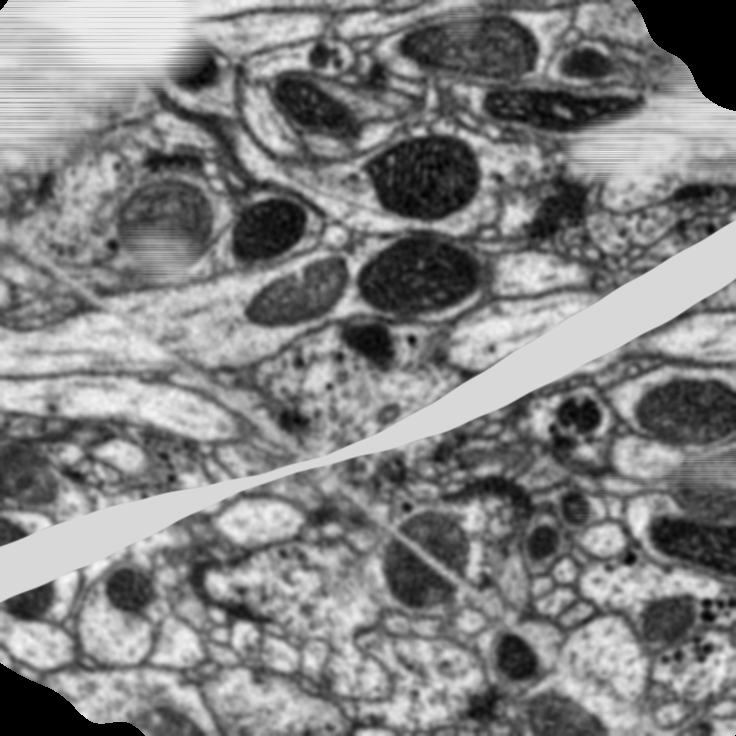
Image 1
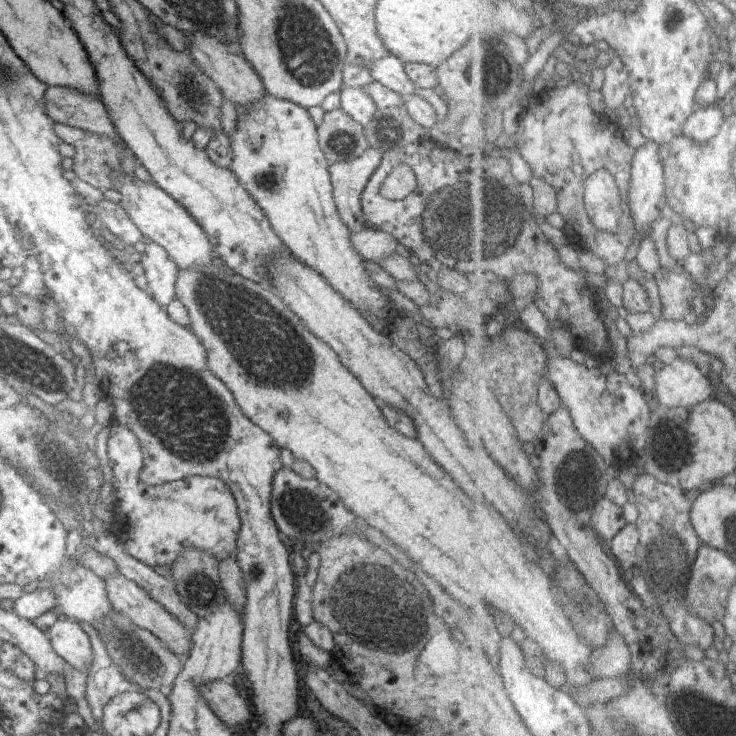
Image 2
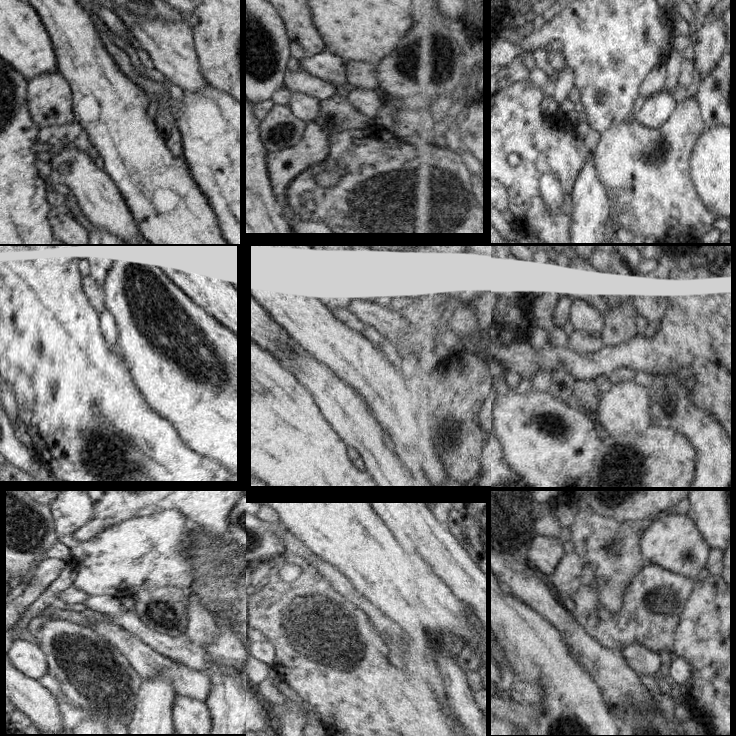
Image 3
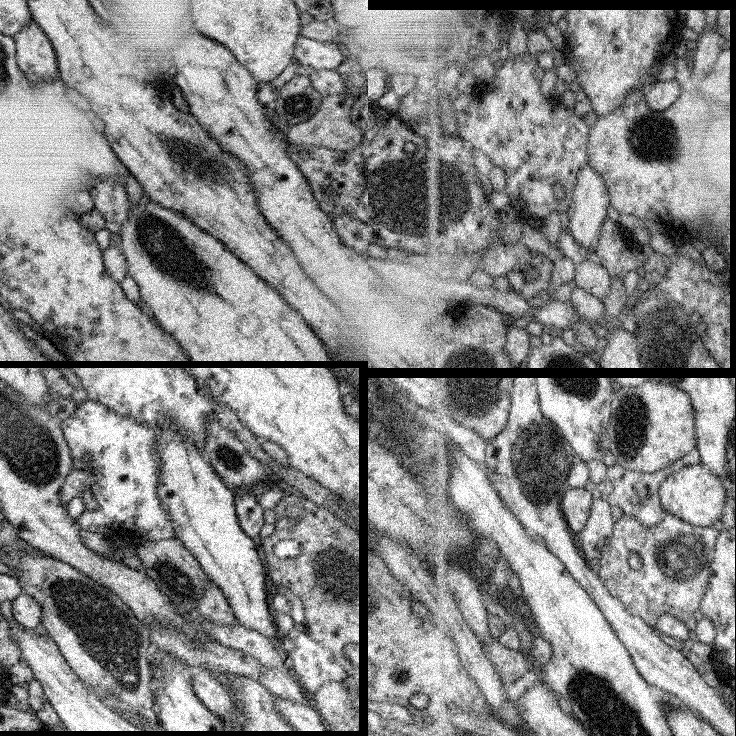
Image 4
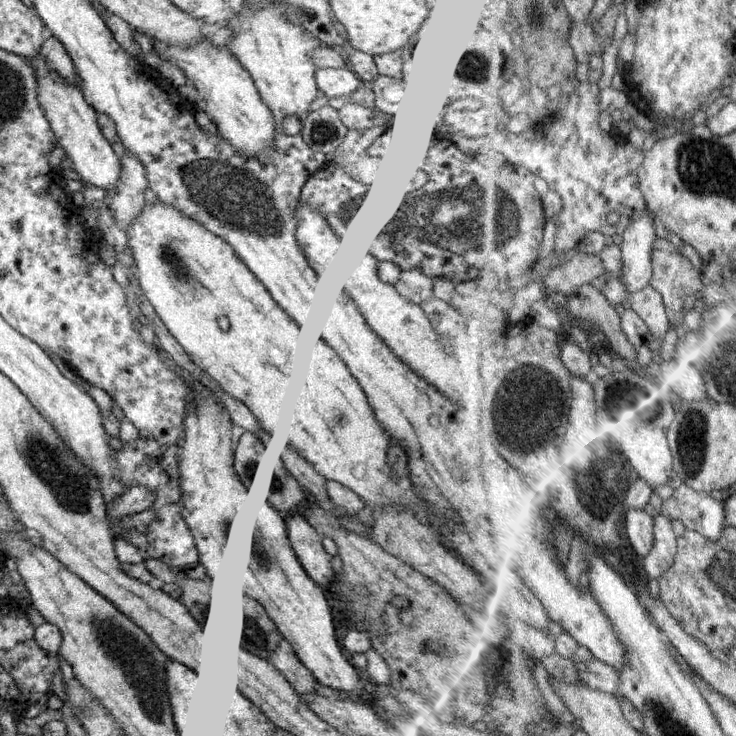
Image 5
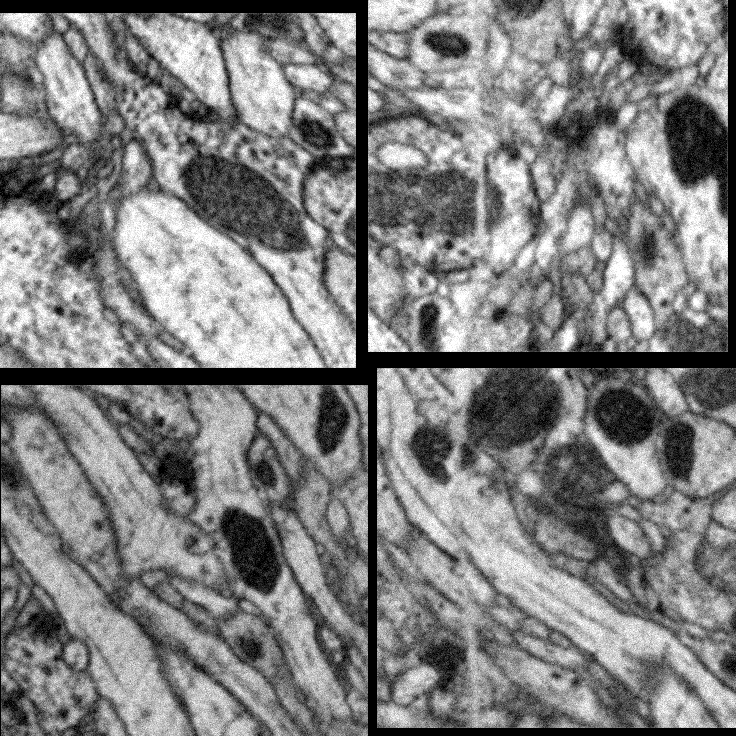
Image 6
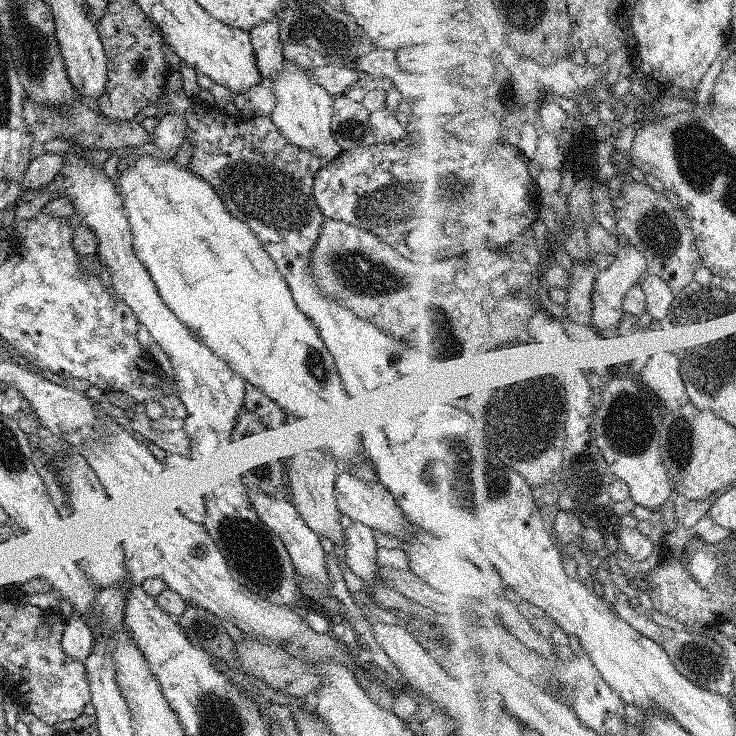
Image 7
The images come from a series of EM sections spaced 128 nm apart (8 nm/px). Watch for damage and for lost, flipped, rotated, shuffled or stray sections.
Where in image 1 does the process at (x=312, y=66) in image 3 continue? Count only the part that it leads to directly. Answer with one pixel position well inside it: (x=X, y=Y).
(x=550, y=606)

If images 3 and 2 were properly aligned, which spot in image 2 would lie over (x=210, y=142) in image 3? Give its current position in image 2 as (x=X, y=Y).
(x=261, y=139)

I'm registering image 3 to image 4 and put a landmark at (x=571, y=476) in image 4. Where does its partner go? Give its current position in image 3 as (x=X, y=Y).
(x=543, y=527)

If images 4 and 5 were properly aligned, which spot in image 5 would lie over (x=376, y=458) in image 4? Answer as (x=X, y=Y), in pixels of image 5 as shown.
(x=421, y=483)

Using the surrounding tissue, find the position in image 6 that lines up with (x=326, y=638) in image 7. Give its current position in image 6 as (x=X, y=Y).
(x=315, y=631)

